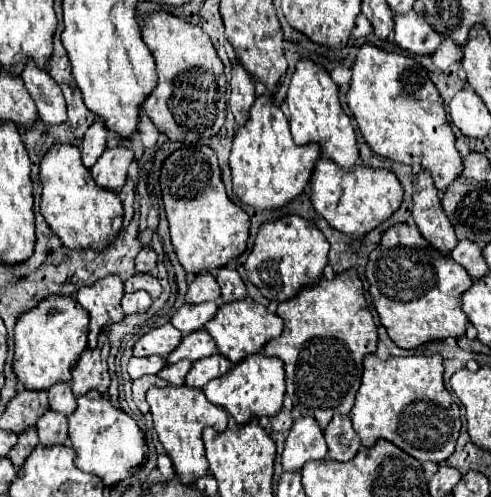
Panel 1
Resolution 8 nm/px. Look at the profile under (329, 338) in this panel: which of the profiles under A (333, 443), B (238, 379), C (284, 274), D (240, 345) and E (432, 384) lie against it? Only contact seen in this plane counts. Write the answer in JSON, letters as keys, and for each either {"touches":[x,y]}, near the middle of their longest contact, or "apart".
{"A":{"touches":[332,417]},"B":{"touches":[281,363]},"C":{"touches":[300,289]},"D":{"touches":[279,334]},"E":{"touches":[360,380]}}

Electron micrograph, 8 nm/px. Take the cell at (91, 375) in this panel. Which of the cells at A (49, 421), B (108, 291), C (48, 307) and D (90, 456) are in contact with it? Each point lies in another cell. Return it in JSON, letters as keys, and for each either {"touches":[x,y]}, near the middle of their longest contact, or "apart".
{"A":"apart","B":{"touches":[98,339]},"C":{"touches":[75,363]},"D":{"touches":[91,390]}}

